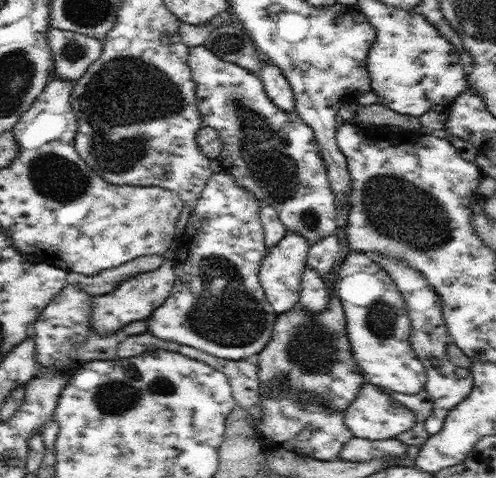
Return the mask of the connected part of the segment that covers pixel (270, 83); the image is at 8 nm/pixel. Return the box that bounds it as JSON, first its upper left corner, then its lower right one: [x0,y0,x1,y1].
[258,61,296,112]

